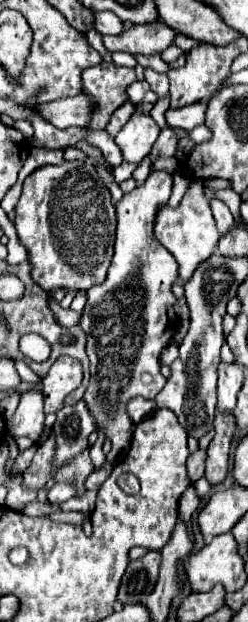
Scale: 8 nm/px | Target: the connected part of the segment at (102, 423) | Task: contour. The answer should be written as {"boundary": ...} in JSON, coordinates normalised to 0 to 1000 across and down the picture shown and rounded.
{"boundary":[[[617,275],[593,291],[496,314],[472,333],[472,384],[464,410],[423,455],[375,458],[351,468],[351,490],[319,513],[319,526],[351,539],[351,574],[367,584],[367,609],[335,645],[375,661],[383,686],[448,709],[431,744],[480,744],[520,725],[536,680],[512,664],[512,648],[544,638],[625,641],[673,609],[649,603],[641,571],[690,548],[690,510],[714,487],[690,461],[714,452],[714,420],[625,384],[617,359],[633,339],[690,314],[698,288],[673,275]]]}

